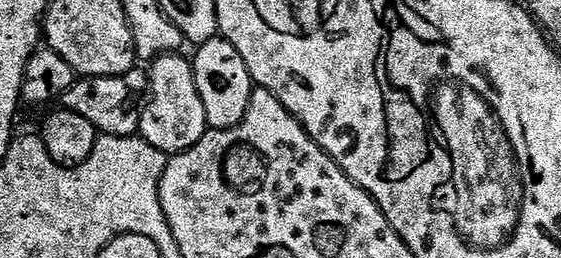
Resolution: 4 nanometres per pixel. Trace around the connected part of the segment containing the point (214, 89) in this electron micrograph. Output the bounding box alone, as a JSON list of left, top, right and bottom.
[191,36,254,130]

